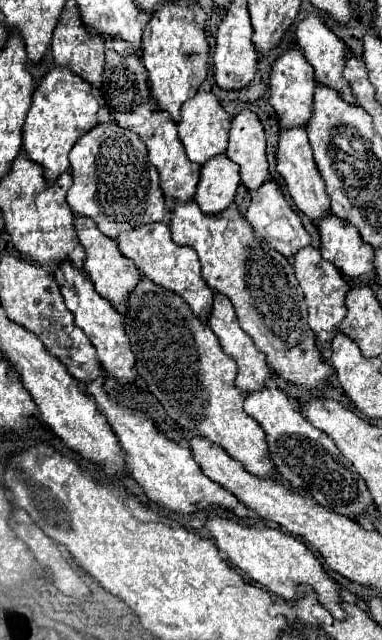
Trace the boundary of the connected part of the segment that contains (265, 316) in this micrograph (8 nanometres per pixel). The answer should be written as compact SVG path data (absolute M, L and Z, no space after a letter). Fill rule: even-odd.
M195 202L179 204L171 212L171 234L175 244L191 246L199 254L203 280L207 282L209 288L231 300L239 324L253 338L255 346L267 356L269 368L301 390L323 392L323 388L329 384L329 378L333 376L333 368L321 360L321 354L315 346L315 334L307 324L307 304L293 276L291 262L283 254L267 248L267 244L257 240L251 224L247 224L247 218L243 218L235 206L227 208L219 216L205 216Z

